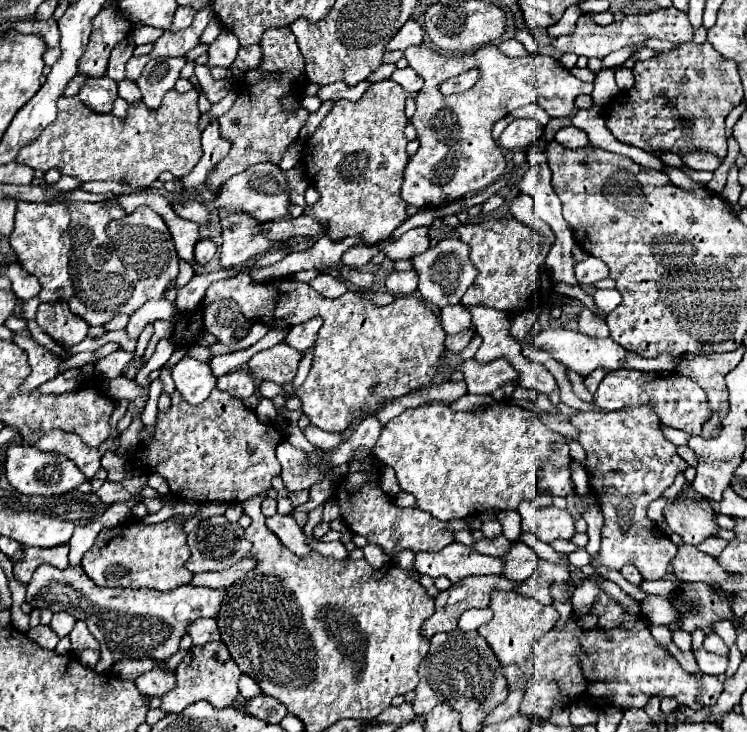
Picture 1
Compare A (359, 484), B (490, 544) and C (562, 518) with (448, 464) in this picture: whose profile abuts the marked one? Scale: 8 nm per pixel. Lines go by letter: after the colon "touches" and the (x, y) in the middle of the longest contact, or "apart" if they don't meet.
A: touches (430, 514)
B: apart
C: touches (533, 503)

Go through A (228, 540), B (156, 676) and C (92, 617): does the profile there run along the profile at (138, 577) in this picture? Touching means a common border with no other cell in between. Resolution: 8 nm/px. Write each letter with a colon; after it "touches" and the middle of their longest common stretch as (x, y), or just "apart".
A: touches (188, 557)
B: apart
C: touches (127, 587)

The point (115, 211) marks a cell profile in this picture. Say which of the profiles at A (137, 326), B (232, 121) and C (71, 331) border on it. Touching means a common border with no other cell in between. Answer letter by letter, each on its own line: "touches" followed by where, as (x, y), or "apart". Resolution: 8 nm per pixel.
A: touches (144, 303)
B: apart
C: touches (80, 316)

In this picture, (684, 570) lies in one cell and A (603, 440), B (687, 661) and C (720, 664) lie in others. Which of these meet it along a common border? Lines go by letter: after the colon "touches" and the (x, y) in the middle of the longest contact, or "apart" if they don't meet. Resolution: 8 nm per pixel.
A: touches (674, 557)
B: apart
C: apart

